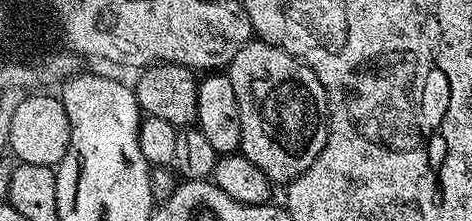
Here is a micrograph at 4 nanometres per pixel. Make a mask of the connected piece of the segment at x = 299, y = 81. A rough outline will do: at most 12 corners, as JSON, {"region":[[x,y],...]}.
{"region":[[286,50],[228,67],[240,153],[275,184],[320,156],[326,90]]}

